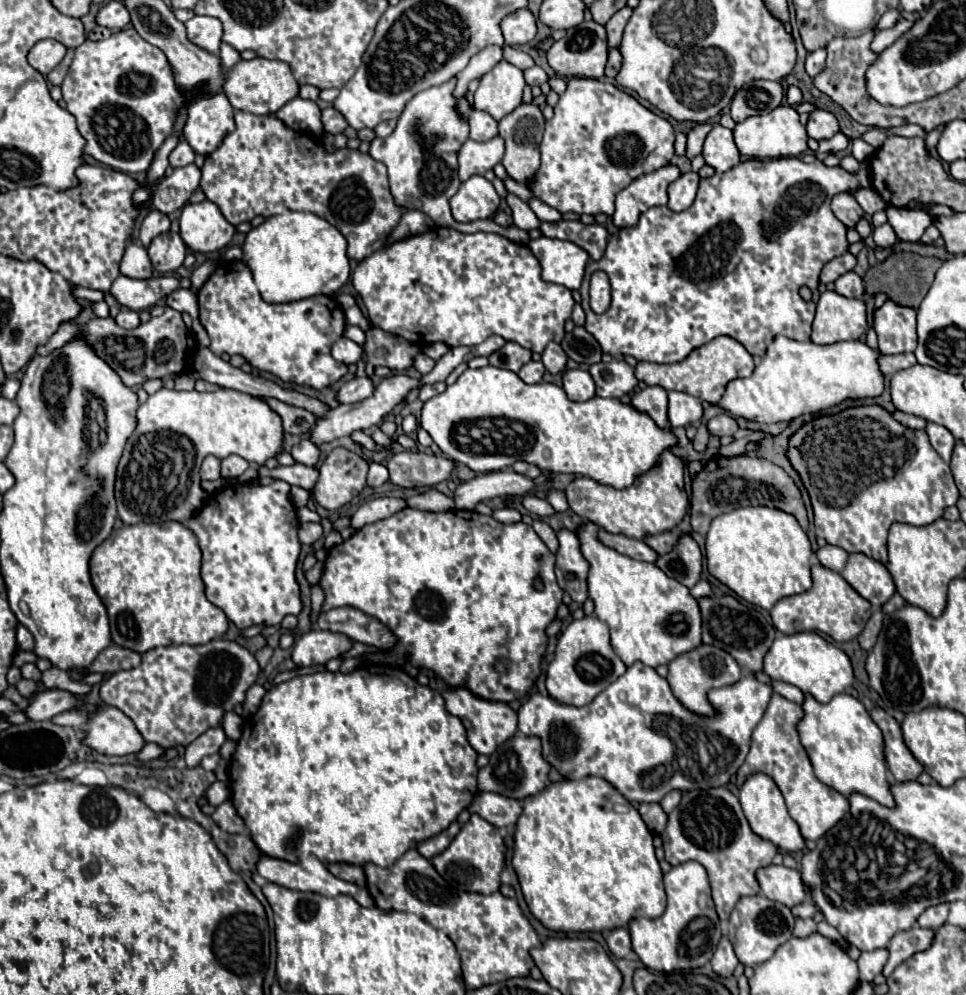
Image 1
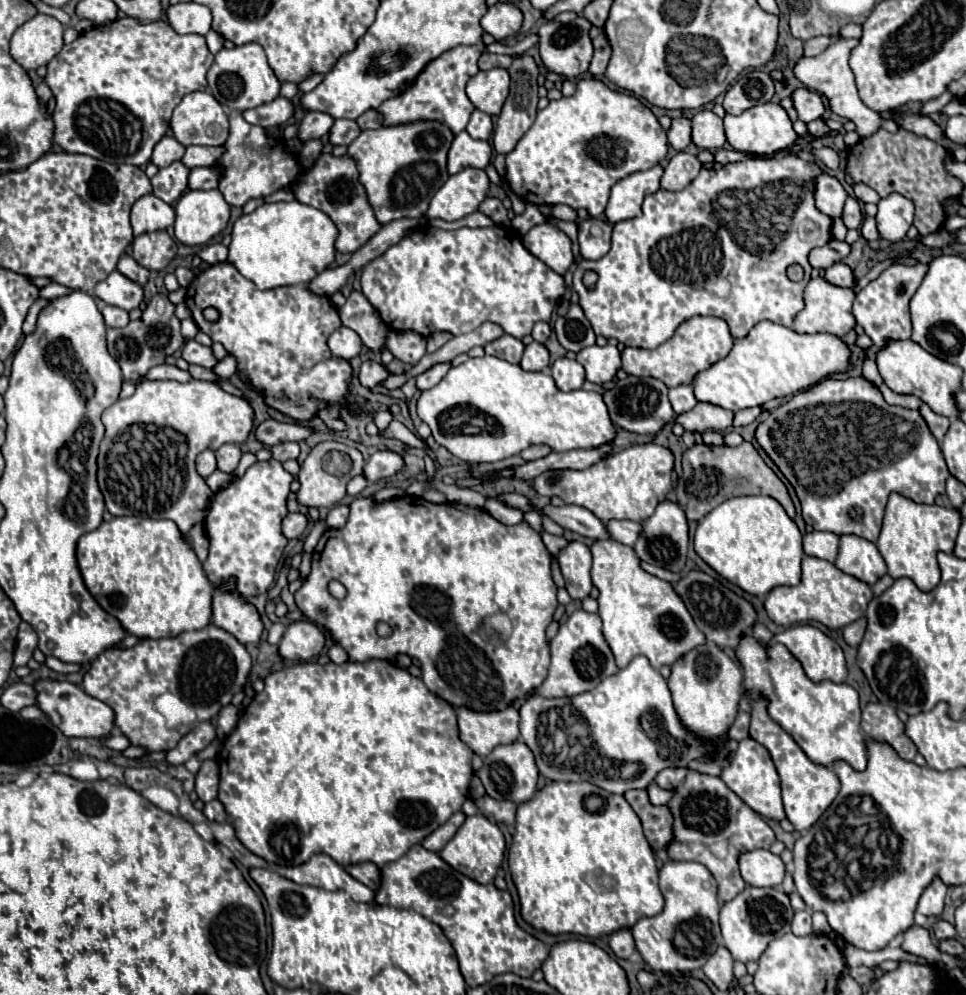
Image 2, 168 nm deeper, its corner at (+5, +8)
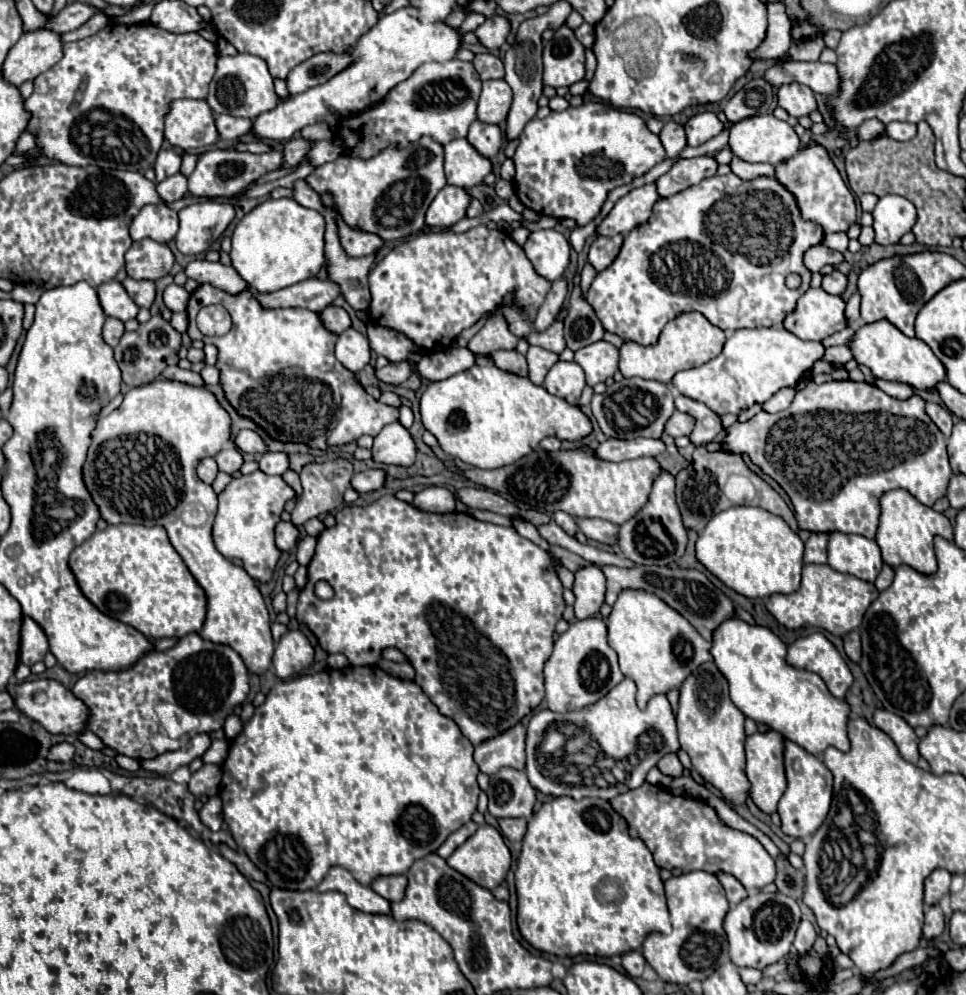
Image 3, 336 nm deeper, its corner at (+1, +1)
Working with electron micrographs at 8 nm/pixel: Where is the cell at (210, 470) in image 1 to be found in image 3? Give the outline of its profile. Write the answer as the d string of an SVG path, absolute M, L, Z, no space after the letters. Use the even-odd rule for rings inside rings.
M204 458L204 460L200 460L200 464L198 464L198 478L200 478L202 482L212 484L214 478L216 478L216 474L218 474L218 466L216 466L216 460L214 460L214 458Z

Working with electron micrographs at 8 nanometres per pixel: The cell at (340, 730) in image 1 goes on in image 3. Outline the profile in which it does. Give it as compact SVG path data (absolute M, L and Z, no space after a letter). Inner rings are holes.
M348 666L342 670L324 670L318 674L302 674L290 680L280 680L270 688L264 704L256 708L254 716L246 722L244 730L230 744L220 784L220 798L224 802L224 820L238 848L244 850L248 858L260 870L266 872L268 882L272 886L288 890L312 890L318 886L318 882L322 882L326 870L336 864L346 868L360 884L370 886L370 882L378 876L404 874L414 860L436 852L438 846L454 830L470 822L480 794L480 788L476 784L478 766L472 758L472 752L474 746L460 732L458 724L452 718L442 716L440 710L430 702L430 698L426 698L424 690L414 680L390 676L378 666L374 668Z

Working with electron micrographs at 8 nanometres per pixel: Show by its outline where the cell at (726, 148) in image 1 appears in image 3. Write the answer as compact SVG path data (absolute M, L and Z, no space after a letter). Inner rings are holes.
M702 112L690 118L684 128L688 136L688 146L700 146L710 138L718 136L724 130L724 124L716 118L714 112Z

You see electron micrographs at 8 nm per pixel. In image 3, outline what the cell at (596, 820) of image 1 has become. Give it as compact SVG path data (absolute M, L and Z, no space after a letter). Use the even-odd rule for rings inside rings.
M558 796L544 802L528 820L514 876L520 934L540 952L556 956L614 956L640 950L650 932L670 932L670 916L660 870L654 864L648 846L640 838L630 836L628 822L608 800L574 800L570 796Z

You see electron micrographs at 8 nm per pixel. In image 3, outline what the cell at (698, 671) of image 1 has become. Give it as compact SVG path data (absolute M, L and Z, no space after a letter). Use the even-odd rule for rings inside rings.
M712 660L700 664L682 682L676 722L680 748L690 756L692 768L706 782L716 786L730 802L744 802L750 788L750 782L744 774L744 714L732 704L728 696L728 680Z

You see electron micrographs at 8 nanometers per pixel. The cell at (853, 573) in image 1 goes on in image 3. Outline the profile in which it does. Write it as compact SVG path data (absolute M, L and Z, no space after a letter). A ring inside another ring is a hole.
M840 532L830 534L828 564L838 572L852 574L866 582L874 582L884 566L880 548L874 540Z

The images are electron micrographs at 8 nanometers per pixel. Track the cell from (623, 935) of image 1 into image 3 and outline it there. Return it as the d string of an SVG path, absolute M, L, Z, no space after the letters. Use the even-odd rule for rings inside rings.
M632 950L632 952L622 954L622 968L624 968L632 978L640 976L642 970L644 970L644 966L646 966L646 960L644 960L644 956L642 956L640 950Z

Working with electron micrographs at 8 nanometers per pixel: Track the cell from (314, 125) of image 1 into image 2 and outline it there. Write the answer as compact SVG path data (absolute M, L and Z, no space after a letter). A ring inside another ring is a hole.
M276 97L272 103L264 103L260 107L254 109L246 109L242 113L242 117L252 123L252 125L260 125L260 127L278 127L280 123L288 121L294 113L294 107L290 103L290 99L284 97Z

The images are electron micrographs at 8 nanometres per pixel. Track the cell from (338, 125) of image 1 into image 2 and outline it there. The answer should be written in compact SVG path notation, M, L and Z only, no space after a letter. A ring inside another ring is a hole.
M310 111L298 125L298 139L302 143L306 143L310 139L320 139L330 131L332 123L334 123L334 119L330 115L320 113L320 111Z

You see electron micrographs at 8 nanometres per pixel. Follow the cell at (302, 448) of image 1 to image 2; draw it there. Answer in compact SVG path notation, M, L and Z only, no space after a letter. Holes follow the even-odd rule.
M280 443L280 445L274 445L270 449L270 453L272 453L272 459L284 463L288 459L296 459L300 453L300 447L298 447L298 443Z

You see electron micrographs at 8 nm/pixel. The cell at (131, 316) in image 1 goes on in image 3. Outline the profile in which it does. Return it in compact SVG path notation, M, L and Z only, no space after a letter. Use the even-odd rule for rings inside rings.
M106 318L106 324L104 324L104 340L114 348L118 344L118 340L122 338L124 334L124 322L118 320L118 318Z

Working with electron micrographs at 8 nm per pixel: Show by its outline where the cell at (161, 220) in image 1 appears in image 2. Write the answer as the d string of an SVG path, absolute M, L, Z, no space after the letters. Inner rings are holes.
M156 195L140 197L130 211L130 223L132 223L134 235L168 229L174 223L174 217L176 215L172 205L164 203Z

